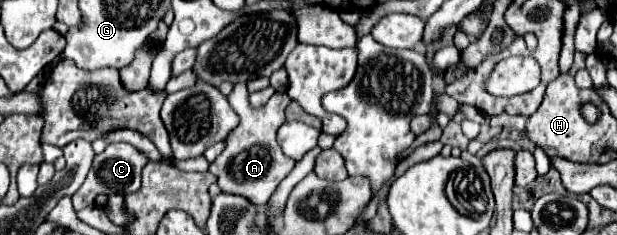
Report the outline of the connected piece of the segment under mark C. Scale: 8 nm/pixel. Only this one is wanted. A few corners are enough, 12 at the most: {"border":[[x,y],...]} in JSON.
{"border":[[128,143],[96,155],[72,195],[74,209],[100,193],[134,193],[150,159]]}

